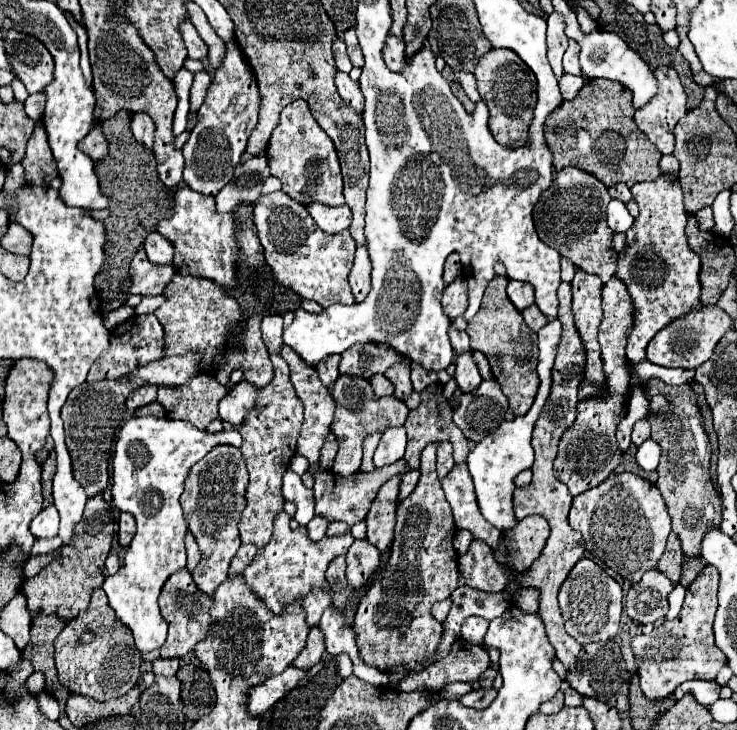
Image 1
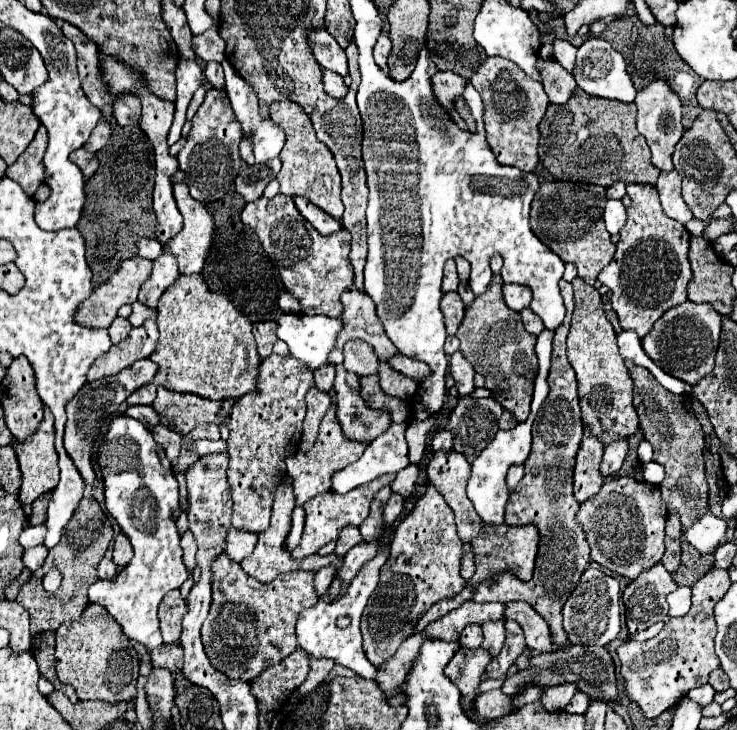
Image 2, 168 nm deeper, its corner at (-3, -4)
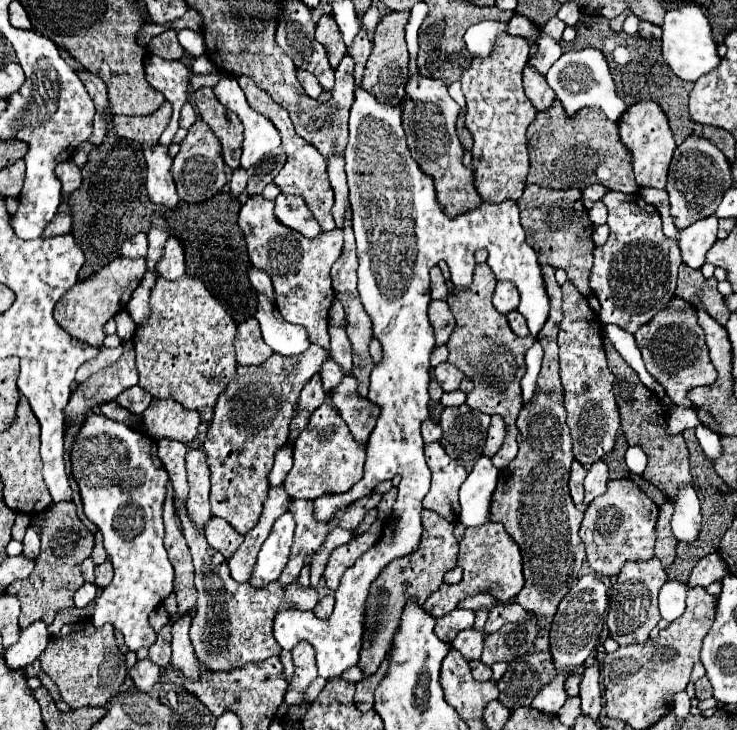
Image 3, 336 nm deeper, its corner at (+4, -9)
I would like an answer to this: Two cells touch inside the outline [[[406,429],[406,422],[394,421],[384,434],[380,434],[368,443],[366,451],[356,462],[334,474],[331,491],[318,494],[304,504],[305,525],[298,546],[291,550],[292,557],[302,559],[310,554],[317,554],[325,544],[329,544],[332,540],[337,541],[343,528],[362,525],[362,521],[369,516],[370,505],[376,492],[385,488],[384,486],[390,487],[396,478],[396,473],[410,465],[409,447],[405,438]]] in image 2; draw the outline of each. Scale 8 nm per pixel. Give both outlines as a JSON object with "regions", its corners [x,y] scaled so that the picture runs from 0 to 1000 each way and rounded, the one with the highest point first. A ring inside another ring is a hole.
{"regions":[[[[535,577],[521,595],[516,595],[509,603],[499,607],[497,618],[494,618],[491,625],[483,630],[483,633],[453,649],[449,673],[460,674],[460,677],[469,677],[469,674],[475,674],[475,671],[491,666],[491,663],[498,663],[503,658],[507,658],[507,655],[518,652],[518,649],[539,648],[556,637],[554,626],[555,612],[550,600],[551,588],[551,578]]],[[[537,648],[518,649],[518,652],[507,655],[498,663],[491,663],[491,666],[486,666],[475,674],[469,674],[469,677],[445,673],[418,685],[418,689],[411,693],[415,701],[415,712],[414,719],[411,719],[410,737],[404,748],[395,753],[398,756],[396,763],[410,766],[421,762],[421,759],[430,759],[431,753],[441,745],[446,745],[450,740],[457,741],[459,733],[461,733],[465,723],[491,719],[491,714],[501,707],[502,692],[510,674],[522,668],[521,666],[529,667],[536,655]]]]}

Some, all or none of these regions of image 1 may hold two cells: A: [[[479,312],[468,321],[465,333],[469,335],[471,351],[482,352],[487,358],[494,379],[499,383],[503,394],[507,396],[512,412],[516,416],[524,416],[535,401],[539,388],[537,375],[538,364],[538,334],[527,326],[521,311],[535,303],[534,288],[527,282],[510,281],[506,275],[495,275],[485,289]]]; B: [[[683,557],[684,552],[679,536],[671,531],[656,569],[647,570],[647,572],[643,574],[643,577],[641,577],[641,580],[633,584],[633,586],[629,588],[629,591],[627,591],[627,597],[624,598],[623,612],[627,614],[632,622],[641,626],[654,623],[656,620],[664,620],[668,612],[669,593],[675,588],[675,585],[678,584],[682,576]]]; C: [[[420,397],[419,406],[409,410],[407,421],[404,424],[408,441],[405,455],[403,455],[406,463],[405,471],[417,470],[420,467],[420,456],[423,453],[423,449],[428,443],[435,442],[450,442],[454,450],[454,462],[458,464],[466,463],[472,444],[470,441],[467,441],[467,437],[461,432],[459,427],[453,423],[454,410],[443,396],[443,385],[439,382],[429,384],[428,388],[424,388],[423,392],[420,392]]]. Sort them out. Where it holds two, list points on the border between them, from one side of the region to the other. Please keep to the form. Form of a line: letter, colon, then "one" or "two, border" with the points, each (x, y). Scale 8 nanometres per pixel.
A: two, border (510, 281), (505, 286), (505, 292), (508, 299), (520, 311)
B: two, border (656, 569), (662, 571), (675, 584)
C: one

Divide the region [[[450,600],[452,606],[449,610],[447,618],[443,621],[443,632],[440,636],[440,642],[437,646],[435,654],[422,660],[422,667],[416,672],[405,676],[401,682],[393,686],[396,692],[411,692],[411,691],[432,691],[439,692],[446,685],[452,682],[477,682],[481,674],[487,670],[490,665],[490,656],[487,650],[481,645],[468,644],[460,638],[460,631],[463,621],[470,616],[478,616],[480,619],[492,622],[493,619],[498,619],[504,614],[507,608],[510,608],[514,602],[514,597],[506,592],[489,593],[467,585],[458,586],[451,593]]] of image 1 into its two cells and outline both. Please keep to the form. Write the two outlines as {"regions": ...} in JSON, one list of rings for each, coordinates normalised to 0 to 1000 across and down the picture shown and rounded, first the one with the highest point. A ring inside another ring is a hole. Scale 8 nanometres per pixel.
{"regions":[[[[634,801],[621,803],[612,812],[613,830],[607,847],[601,851],[601,866],[590,896],[573,904],[569,918],[581,915],[583,910],[601,904],[612,892],[615,881],[624,874],[628,851],[638,844],[649,844],[651,848],[668,852],[684,841],[697,825],[697,818],[687,811],[664,812]]],[[[623,874],[605,901],[583,910],[575,918],[550,926],[533,940],[537,948],[596,948],[613,934],[647,934],[665,911],[665,899],[653,884],[635,882]]]]}

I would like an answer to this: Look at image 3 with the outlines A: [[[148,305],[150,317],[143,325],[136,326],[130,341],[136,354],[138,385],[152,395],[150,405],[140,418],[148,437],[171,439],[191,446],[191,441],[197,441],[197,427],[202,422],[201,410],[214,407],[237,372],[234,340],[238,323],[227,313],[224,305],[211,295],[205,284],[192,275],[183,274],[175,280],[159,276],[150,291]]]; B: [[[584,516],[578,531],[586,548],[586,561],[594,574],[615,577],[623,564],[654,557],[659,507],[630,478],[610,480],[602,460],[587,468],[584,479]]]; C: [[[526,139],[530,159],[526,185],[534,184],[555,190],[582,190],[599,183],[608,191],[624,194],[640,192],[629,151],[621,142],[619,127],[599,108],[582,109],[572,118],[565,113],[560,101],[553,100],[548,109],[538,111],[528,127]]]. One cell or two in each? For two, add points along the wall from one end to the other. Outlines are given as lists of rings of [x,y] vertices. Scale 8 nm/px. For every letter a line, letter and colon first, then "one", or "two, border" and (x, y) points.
A: two, border (152, 398), (173, 398), (187, 408), (196, 409), (200, 412)
B: two, border (610, 480), (606, 485), (606, 489), (585, 509)
C: one

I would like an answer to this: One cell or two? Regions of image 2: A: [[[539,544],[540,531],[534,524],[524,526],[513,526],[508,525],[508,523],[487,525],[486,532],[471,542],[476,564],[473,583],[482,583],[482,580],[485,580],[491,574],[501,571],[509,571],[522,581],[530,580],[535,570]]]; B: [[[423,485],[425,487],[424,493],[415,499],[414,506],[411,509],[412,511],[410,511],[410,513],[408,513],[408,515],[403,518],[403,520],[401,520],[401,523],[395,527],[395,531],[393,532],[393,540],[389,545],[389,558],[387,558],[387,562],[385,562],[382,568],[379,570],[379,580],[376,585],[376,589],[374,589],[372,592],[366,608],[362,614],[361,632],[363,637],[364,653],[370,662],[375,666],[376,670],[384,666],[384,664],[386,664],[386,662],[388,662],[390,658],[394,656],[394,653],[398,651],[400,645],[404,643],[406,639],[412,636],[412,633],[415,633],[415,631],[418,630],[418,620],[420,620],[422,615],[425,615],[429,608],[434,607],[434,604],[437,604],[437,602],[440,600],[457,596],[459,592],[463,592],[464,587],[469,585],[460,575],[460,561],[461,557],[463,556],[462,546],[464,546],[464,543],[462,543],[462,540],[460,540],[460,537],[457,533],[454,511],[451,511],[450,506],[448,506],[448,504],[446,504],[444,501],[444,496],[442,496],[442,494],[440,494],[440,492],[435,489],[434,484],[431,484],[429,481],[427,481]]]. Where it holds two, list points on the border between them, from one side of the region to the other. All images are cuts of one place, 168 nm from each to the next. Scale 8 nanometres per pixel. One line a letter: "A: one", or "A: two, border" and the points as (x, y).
A: one
B: one

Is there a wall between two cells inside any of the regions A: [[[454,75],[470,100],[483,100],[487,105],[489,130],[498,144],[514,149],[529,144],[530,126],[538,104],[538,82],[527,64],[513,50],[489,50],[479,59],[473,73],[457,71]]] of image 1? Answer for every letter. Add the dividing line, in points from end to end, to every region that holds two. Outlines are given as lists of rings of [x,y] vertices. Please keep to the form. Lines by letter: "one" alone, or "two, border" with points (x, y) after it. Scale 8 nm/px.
A: two, border (472, 73), (476, 86), (480, 99)

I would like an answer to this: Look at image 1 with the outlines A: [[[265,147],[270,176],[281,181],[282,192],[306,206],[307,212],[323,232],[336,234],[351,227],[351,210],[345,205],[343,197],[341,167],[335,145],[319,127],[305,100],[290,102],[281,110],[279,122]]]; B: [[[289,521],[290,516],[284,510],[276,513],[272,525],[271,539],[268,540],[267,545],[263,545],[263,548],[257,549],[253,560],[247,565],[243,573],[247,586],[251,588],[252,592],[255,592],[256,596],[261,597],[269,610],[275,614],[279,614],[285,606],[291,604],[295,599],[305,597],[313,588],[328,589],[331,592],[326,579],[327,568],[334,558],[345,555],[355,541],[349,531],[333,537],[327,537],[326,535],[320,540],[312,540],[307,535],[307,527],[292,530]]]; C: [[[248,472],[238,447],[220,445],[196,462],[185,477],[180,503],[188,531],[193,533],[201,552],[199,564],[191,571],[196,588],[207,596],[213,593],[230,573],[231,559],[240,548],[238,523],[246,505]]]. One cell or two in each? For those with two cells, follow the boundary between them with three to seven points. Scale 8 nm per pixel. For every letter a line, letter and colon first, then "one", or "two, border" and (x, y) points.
A: two, border (344, 204), (332, 206), (319, 201), (311, 201), (305, 205)
B: one
C: one

